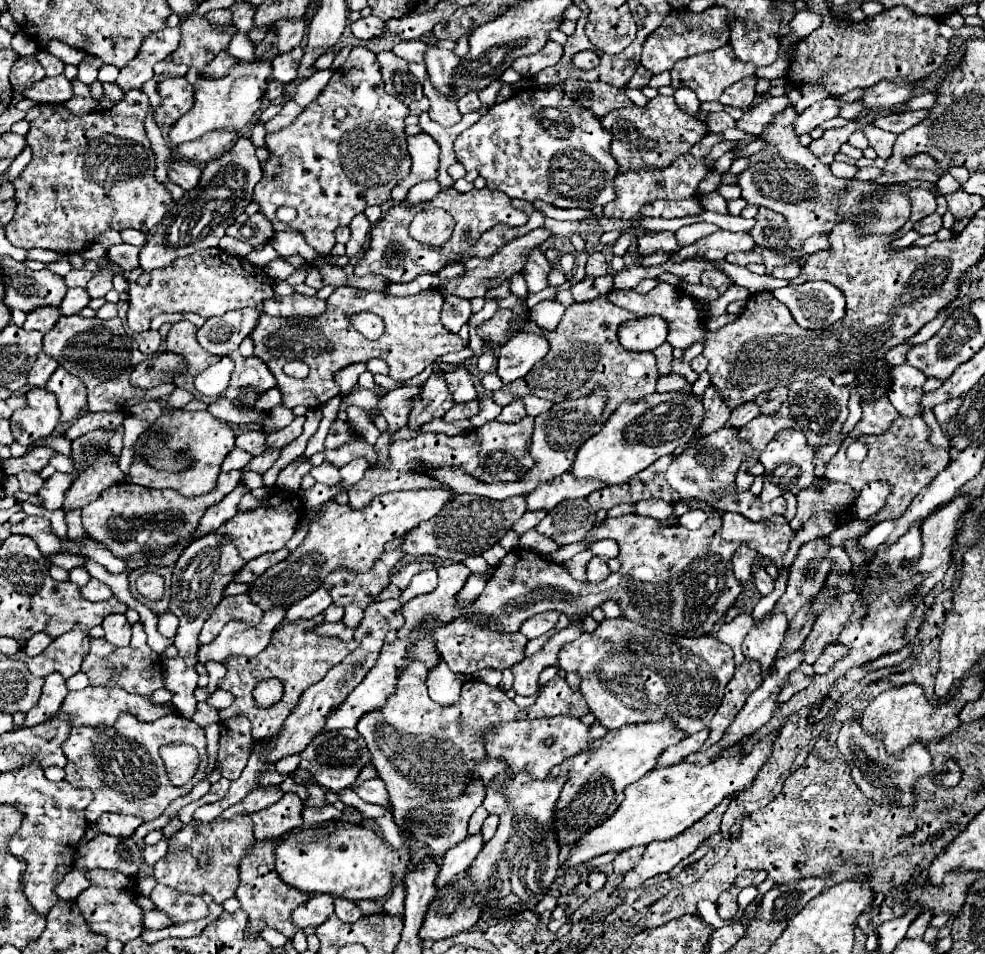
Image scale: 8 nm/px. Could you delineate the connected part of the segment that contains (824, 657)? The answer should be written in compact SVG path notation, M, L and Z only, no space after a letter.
M839 644L831 646L831 648L823 648L825 652L821 652L821 656L817 658L817 662L813 664L815 674L825 674L829 672L829 668L839 660L839 656L843 656L843 648L839 648Z

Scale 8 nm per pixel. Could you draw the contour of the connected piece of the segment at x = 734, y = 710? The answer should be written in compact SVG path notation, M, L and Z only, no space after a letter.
M745 658L745 662L735 668L735 676L731 678L731 682L725 688L723 702L709 724L711 736L703 748L709 748L709 744L715 744L715 740L719 740L719 736L723 736L723 732L729 728L733 718L739 714L739 708L743 708L749 694L755 688L759 688L761 682L763 682L763 676L761 676L759 662Z

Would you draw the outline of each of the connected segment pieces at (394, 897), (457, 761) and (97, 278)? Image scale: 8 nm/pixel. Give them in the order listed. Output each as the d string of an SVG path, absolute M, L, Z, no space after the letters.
M399 886L385 902L385 912L389 916L401 916L403 918L403 900L405 900L405 888Z
M411 660L407 668L399 672L397 692L387 700L387 706L379 712L369 712L357 724L357 730L373 756L373 766L377 768L379 778L387 784L393 818L401 828L405 826L403 820L411 808L439 798L451 800L473 780L475 764L487 756L481 740L481 730L485 726L509 720L551 718L557 714L579 718L591 712L583 694L573 690L561 676L555 676L545 684L531 708L519 708L503 690L479 680L467 680L461 688L461 698L443 708L429 698L425 678L425 664Z
M103 270L103 272L93 274L93 278L91 278L89 284L87 284L87 292L89 292L89 296L91 296L91 298L105 296L105 294L113 288L111 278L113 278L113 274L111 274L109 270Z

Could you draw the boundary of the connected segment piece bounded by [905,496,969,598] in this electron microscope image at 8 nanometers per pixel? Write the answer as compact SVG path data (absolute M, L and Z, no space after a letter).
M957 496L955 500L951 500L949 504L943 504L939 506L929 518L925 518L923 526L921 526L921 536L923 536L923 550L921 550L921 556L917 562L909 562L905 564L907 570L915 570L919 574L927 574L927 578L915 588L915 596L927 596L929 590L939 582L943 580L947 568L949 568L949 562L951 562L951 554L953 554L953 544L955 544L955 536L957 536L957 526L961 524L961 518L967 510L967 502L969 498L965 496Z

